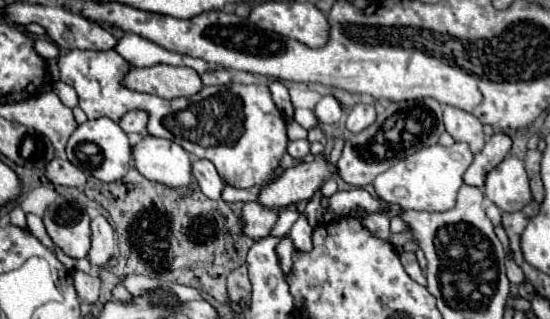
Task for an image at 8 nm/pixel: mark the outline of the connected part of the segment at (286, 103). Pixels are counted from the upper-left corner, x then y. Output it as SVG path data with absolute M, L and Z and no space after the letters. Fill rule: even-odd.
M273 81L273 83L269 83L269 89L271 89L271 97L273 97L275 105L279 107L279 111L285 113L287 119L293 119L293 103L291 103L287 87L281 81Z

